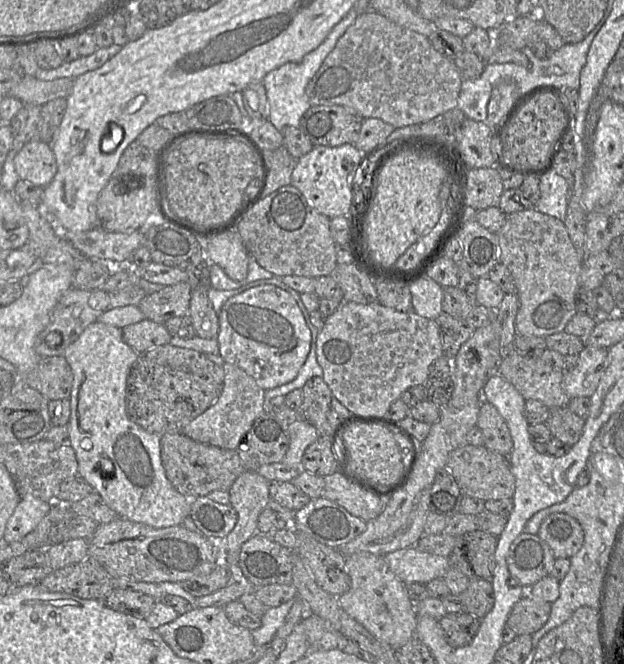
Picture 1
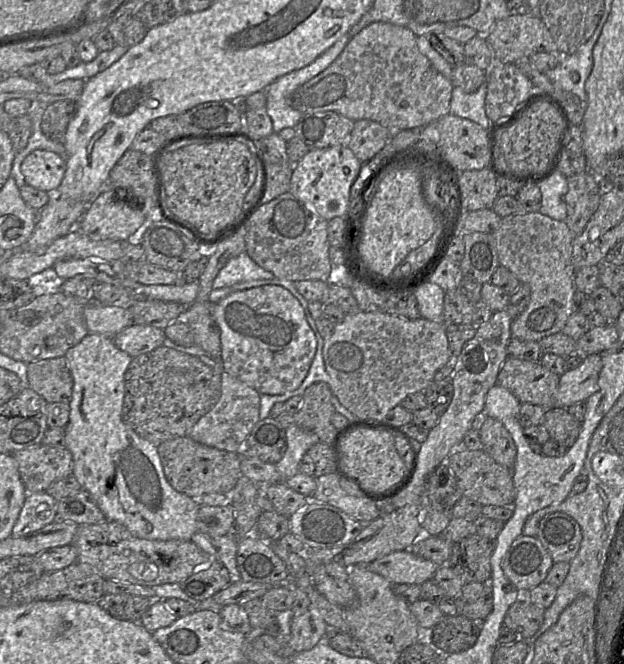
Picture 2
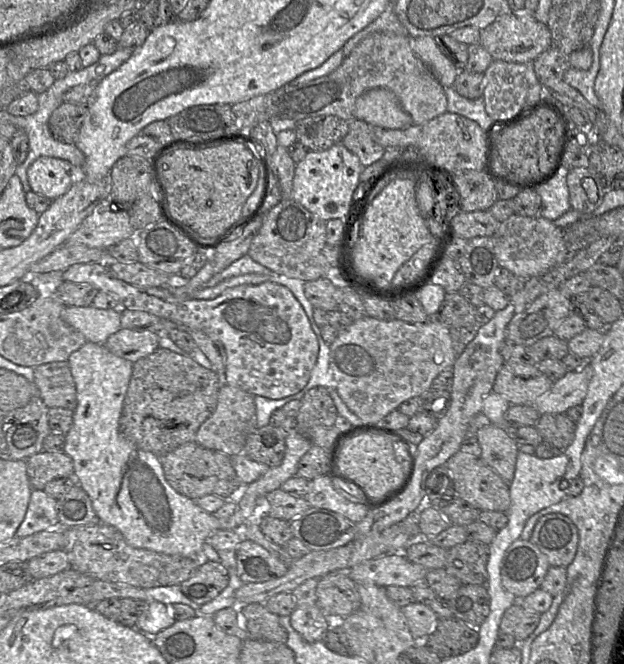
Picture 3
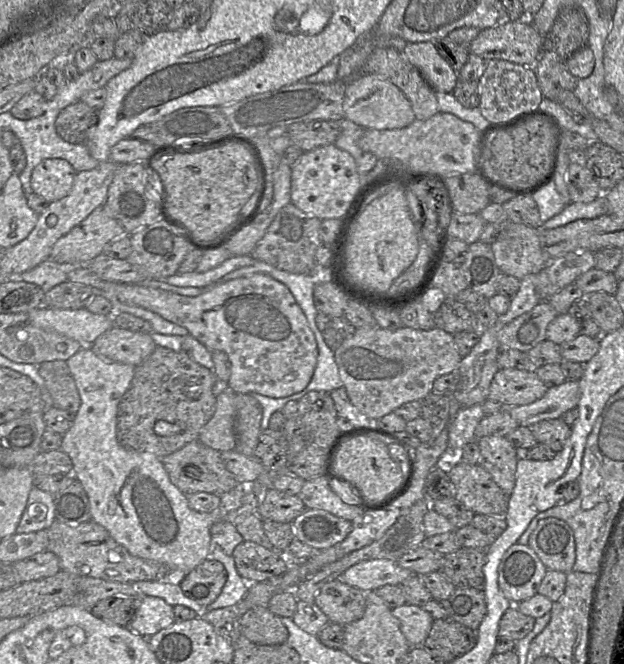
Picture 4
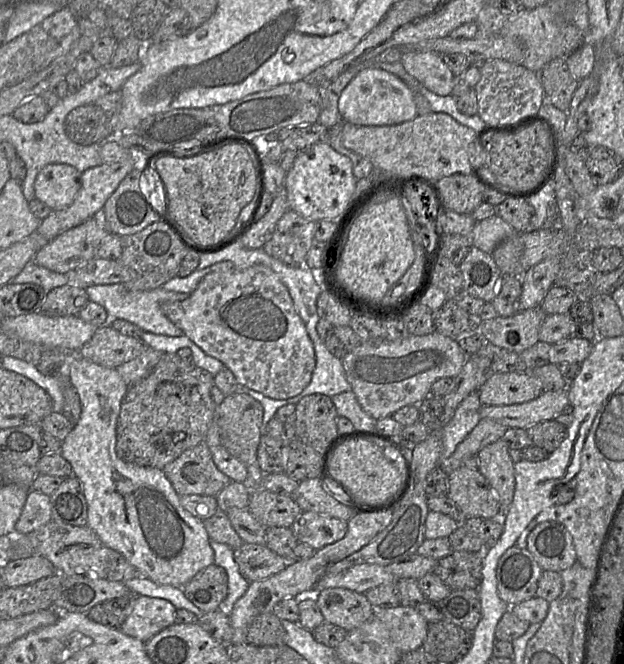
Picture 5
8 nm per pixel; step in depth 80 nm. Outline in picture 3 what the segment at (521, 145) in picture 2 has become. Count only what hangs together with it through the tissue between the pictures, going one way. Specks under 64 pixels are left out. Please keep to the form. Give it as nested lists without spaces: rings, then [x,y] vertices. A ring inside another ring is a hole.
[[[541,108],[520,123],[492,135],[490,170],[518,184],[531,183],[547,175],[555,164],[561,145],[562,123],[548,108]]]

